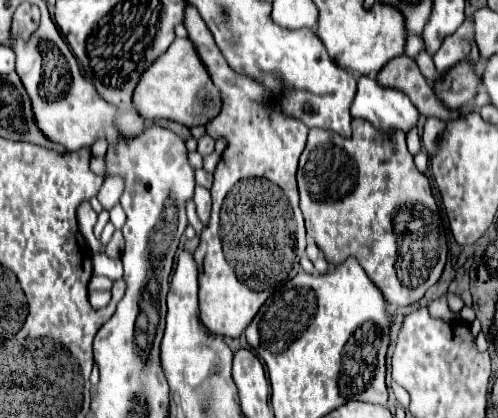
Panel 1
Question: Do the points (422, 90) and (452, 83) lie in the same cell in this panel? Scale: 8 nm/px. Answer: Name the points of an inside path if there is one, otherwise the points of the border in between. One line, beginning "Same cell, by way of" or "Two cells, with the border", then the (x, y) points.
Two cells, with the border (433, 84), (433, 88), (436, 92), (436, 95), (444, 102), (444, 105), (446, 107), (456, 110), (461, 109), (463, 106), (469, 106), (473, 104)

